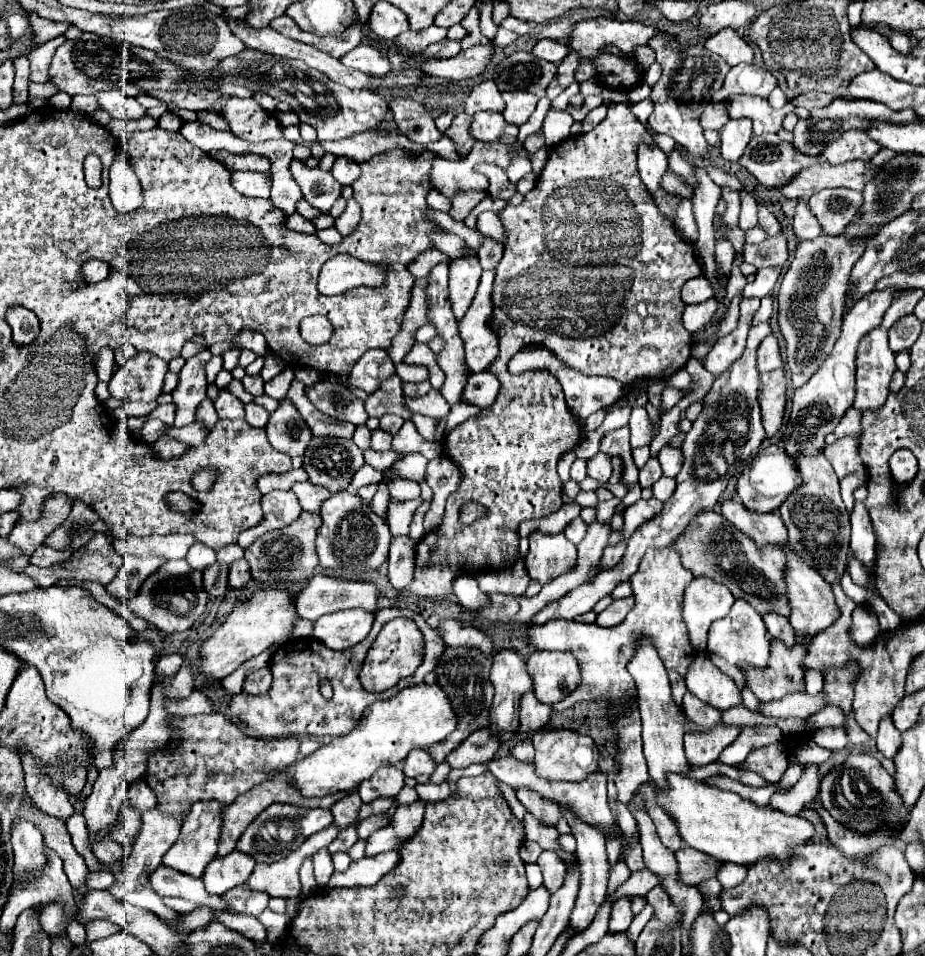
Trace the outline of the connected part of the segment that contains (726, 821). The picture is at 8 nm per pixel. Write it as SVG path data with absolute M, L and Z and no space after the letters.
M670 774L668 788L656 788L656 794L658 804L676 820L682 840L720 862L754 866L760 860L770 860L788 868L796 856L796 848L810 842L814 836L814 826L802 816L790 816L770 806L758 806L750 800L742 800L734 792L724 792L680 774Z

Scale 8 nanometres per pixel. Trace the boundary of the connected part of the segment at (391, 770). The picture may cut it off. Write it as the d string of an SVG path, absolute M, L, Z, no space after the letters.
M384 766L374 772L362 786L358 786L358 794L362 802L372 802L376 798L394 798L404 786L404 772L396 766Z

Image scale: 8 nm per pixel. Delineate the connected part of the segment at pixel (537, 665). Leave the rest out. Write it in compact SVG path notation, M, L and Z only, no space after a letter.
M534 652L528 662L526 662L526 670L532 678L534 684L534 694L540 702L552 706L556 702L560 702L562 698L566 698L578 684L580 684L580 668L578 662L572 654L562 654L562 652Z

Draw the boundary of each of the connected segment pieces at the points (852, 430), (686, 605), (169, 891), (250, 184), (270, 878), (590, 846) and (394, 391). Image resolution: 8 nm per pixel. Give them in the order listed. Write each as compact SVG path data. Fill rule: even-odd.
M850 408L850 410L842 416L840 424L834 428L834 436L836 436L836 438L844 438L844 436L858 438L858 436L860 436L860 432L862 432L860 418L862 418L862 414L860 414L858 410Z
M706 576L694 578L690 586L686 586L682 614L696 652L706 654L710 624L718 618L724 618L730 612L734 600L736 598L726 586Z
M158 866L150 876L150 886L156 894L162 896L172 896L172 898L184 898L190 902L196 902L198 906L208 906L208 908L224 908L222 896L216 894L206 894L202 880L200 878L190 878L186 874L178 874L176 870Z
M232 172L232 186L244 194L244 196L258 196L258 198L268 198L270 196L270 186L272 178L262 178L258 172Z
M334 824L322 832L312 834L298 846L294 852L290 852L282 862L274 862L270 866L256 866L252 876L248 878L250 890L266 892L270 898L300 898L300 878L298 870L306 856L312 856L320 848L326 848L338 834L338 828Z
M560 806L560 814L562 818L568 822L568 826L572 828L572 836L576 838L578 842L578 848L576 848L576 856L578 856L578 862L582 862L582 886L580 886L580 894L578 894L578 900L576 900L576 906L572 910L572 916L570 916L570 924L568 928L576 934L582 934L594 920L600 904L604 902L604 894L606 894L606 882L608 882L608 870L610 870L610 864L606 860L606 838L602 836L602 830L594 824L588 824L584 822L582 818L578 818L570 806Z
M394 374L390 378L386 378L380 388L372 394L368 394L366 398L366 412L368 416L384 416L384 414L396 414L402 416L404 420L412 420L412 414L406 410L406 406L402 406L402 380Z

